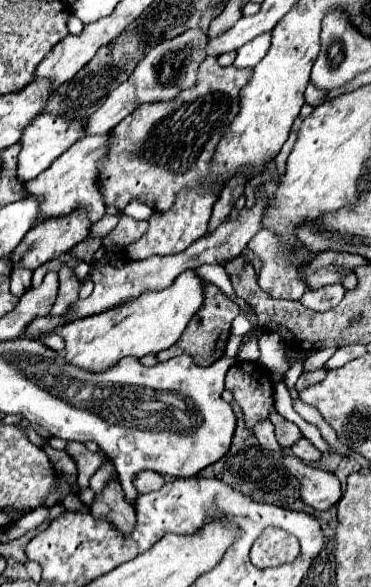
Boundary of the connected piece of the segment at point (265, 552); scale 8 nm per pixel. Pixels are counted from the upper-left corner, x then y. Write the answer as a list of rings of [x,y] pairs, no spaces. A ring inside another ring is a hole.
[[[267,528],[251,548],[251,562],[257,568],[275,568],[299,556],[299,540],[285,530]]]

